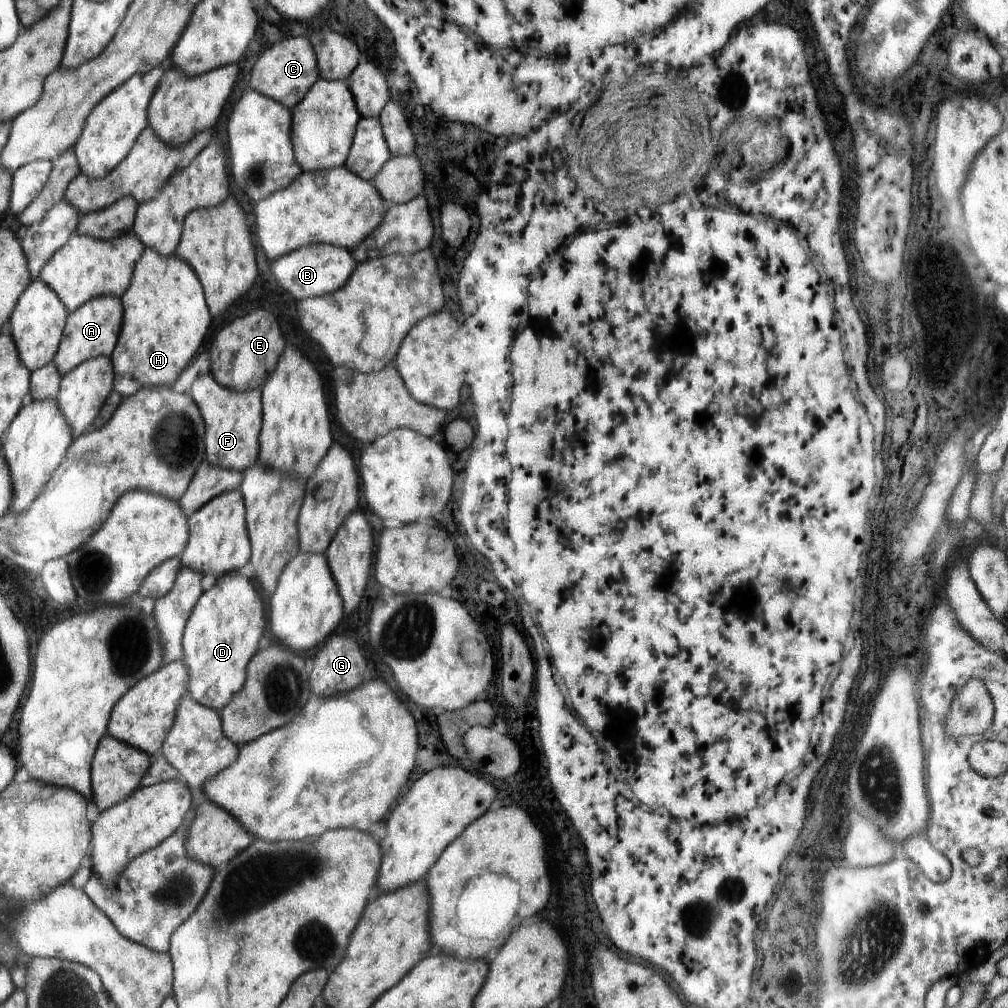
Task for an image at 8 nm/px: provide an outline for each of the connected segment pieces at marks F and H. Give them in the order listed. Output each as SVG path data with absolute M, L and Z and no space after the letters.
M208 374L194 382L190 395L205 422L205 460L212 466L244 474L257 462L260 452L259 434L263 419L261 390L239 393L224 388Z
M145 247L131 280L122 298L122 332L110 356L115 371L114 390L122 397L131 397L142 388L172 386L180 370L192 362L212 322L196 274L178 255L166 256Z

